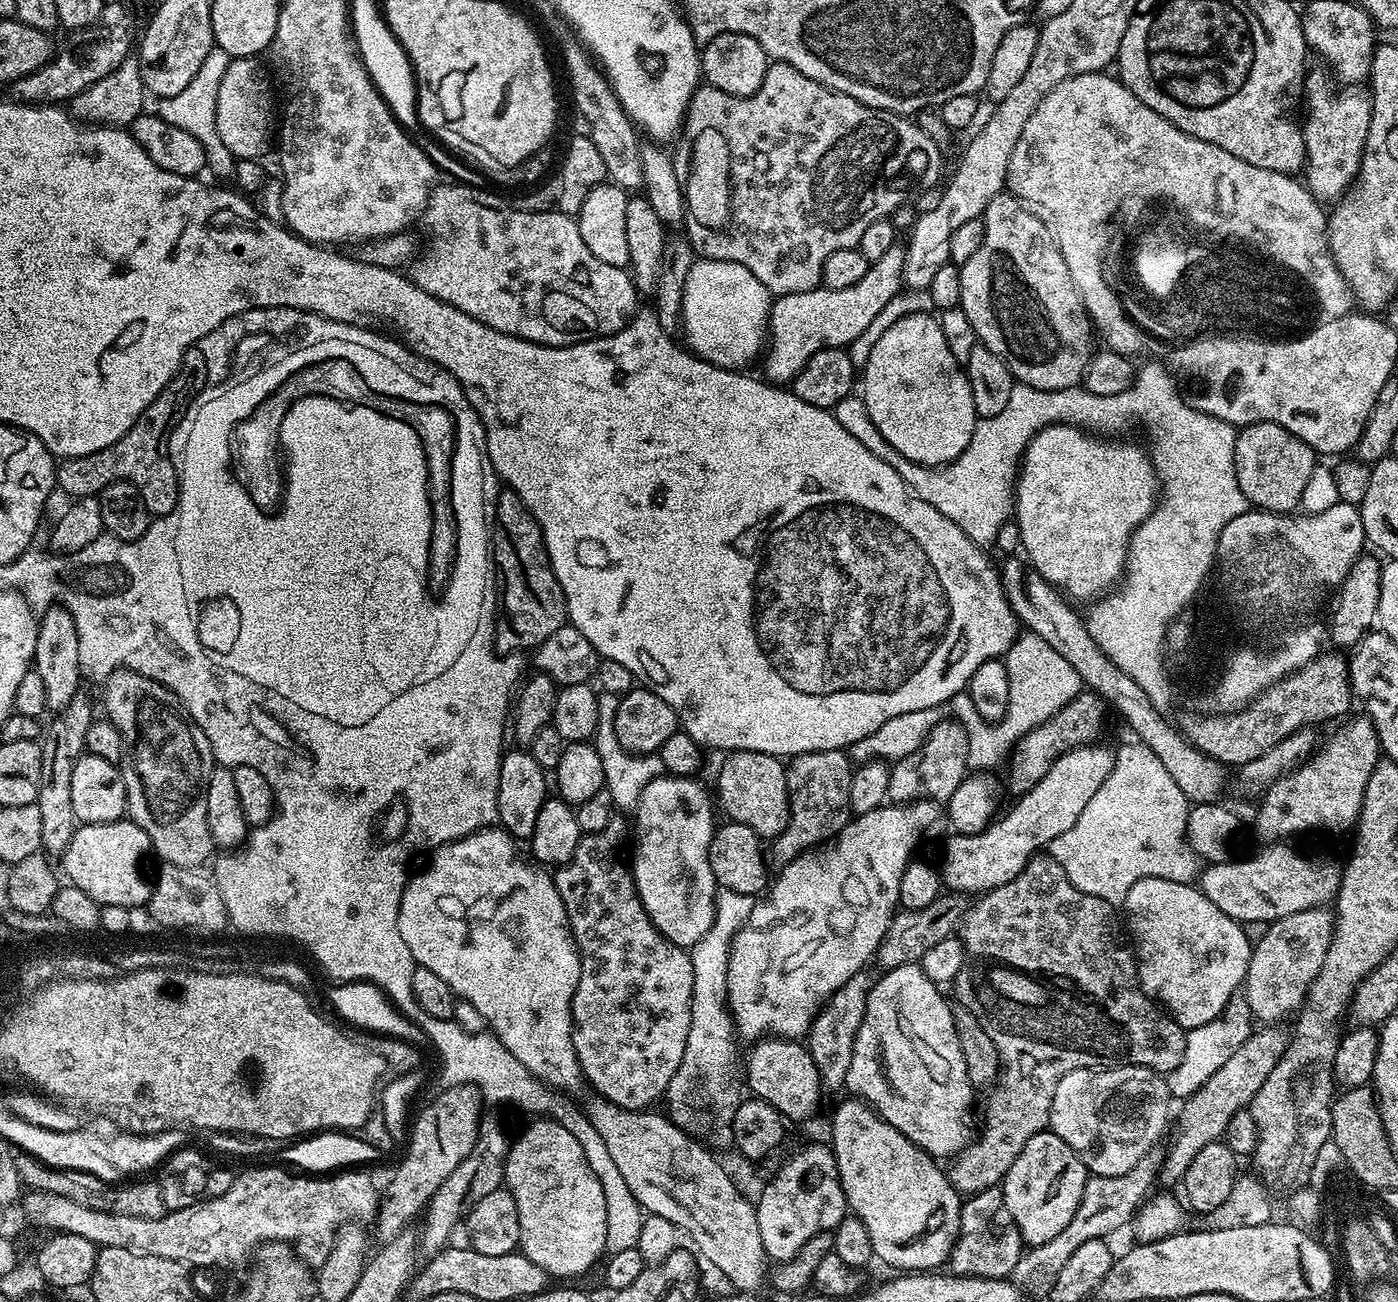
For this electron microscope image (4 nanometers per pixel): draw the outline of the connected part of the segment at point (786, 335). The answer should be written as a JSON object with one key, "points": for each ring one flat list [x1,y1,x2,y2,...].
{"points":[[896,243,882,254,882,258,871,261,866,274,853,286,846,286,845,289,841,290,830,290,821,286,812,291,777,297,769,307,768,343,764,357,760,362,760,367,762,366,764,372,762,373,763,377,773,385,787,385,791,383,792,379,800,372,802,366,818,350,822,348,844,348,851,345,857,336,862,334,867,326,870,326,870,322,885,309,886,303,890,302,891,298,894,298,902,290,904,266,905,247]]}

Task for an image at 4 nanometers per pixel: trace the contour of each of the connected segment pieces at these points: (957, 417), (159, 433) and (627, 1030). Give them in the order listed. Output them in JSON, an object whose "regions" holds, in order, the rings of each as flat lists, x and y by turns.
{"regions":[[[931,311,906,314,891,324,878,338,878,342,874,342,870,358,866,358,862,365,862,395,870,422,878,426,878,434,882,434,882,438,886,438,886,442,890,442,890,446,902,454,902,458,910,458,910,462,927,468,939,468,966,450,978,417,974,410,974,394,970,394,968,373,954,358,954,354,950,354,950,346,946,346,939,319,932,315]],[[194,346,184,355,184,363,180,365,175,378,165,386,162,394,158,394,158,398,154,398,154,402,150,402,150,406,146,406,146,410,142,410,134,426,130,426,130,430,126,430,118,442,106,446,106,450,85,456,69,456,57,463,56,488,64,491,68,498,79,498,96,496,110,483,124,480,137,488,142,502,153,517,170,514,180,493,180,483,168,456,170,429,183,413,186,402,191,401,198,389,207,383,208,363,199,347]],[[616,814,613,815,613,818,610,822,606,822,606,826,602,826,602,830,598,830,597,832,585,832,581,835,580,841,578,842,578,850,574,850,574,858,570,858,570,862,566,862,565,864,559,865,555,869,554,879,556,882,556,889,558,890,558,894,562,894,562,906,566,906,566,918,568,919,568,925,570,926,570,930,572,931,572,937,574,938,574,942,576,943,576,948,580,952,580,977,578,978,578,986,576,987,576,993,574,994,574,998,572,999,572,1042,574,1044,574,1050,576,1051,576,1057,578,1058,578,1062,580,1063,580,1070,585,1081,588,1080,592,1083,591,1091,598,1096,604,1096,612,1103,616,1103,619,1108,625,1108,630,1111,638,1111,640,1109,651,1109,653,1107,652,1104,656,1099,663,1097,667,1090,667,1087,670,1084,671,1078,674,1076,674,1072,678,1070,679,1063,682,1062,683,1051,686,1050,687,1044,687,1035,690,1031,690,1020,691,1020,691,996,692,991,694,990,694,969,691,965,691,958,689,956,689,949,680,948,674,942,670,942,663,936,663,934,656,929,654,926,654,922,651,918,646,914,646,910,642,906,642,902,638,898,638,890,634,886,634,878,632,877,632,870,629,864,629,861,626,859,626,852,624,856,624,843,629,843,630,840,630,824,623,820,623,815]]]}

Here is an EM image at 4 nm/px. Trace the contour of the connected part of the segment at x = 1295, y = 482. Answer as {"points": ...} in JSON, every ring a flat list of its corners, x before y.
{"points":[[1259,420,1243,425,1236,433,1234,470,1238,486,1242,486,1242,494,1246,494,1253,509,1277,514,1295,513,1312,480,1316,460,1317,453,1310,445,1274,422]]}

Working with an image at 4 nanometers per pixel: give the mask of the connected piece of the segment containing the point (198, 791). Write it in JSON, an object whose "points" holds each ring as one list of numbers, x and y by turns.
{"points":[[116,668,102,681,104,688,103,715,117,728,124,739,127,763,132,763,136,780,140,783,140,796,129,795,127,819,146,830,153,853,157,852,163,863,199,869,213,859,214,845,206,822,206,786,210,786,210,774,214,757,210,742,204,736,194,734,184,708,172,691,157,680,132,672,129,668]]}

